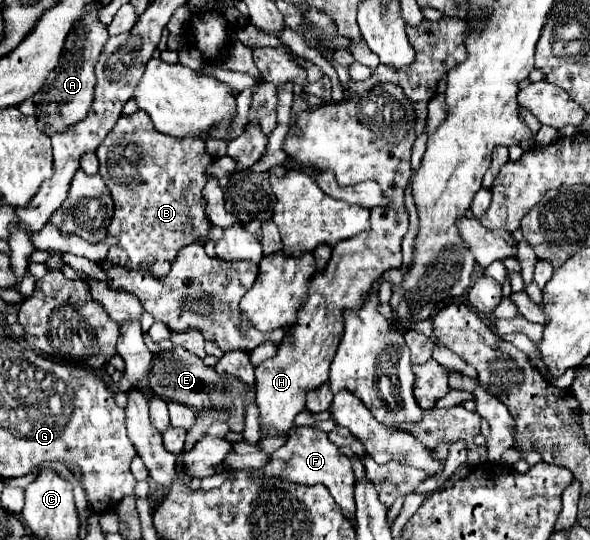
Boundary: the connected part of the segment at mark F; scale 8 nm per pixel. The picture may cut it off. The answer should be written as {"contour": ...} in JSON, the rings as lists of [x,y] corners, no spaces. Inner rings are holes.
{"contour":[[[295,427],[289,433],[287,443],[277,449],[273,453],[273,461],[267,467],[257,469],[257,473],[265,473],[265,475],[277,475],[281,479],[289,479],[293,483],[301,483],[301,485],[325,485],[329,489],[329,493],[333,495],[333,499],[337,501],[337,505],[341,507],[343,515],[349,521],[353,519],[353,511],[355,511],[355,503],[353,503],[353,487],[355,487],[355,475],[351,469],[351,461],[343,455],[339,455],[337,445],[333,445],[327,437],[327,433],[313,429],[313,427]]]}

